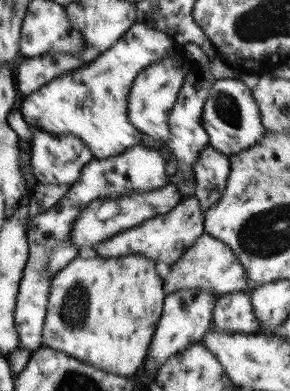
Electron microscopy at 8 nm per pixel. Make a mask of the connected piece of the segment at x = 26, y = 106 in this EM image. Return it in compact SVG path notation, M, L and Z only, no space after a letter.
M134 23L114 46L99 54L90 64L48 82L21 102L21 113L30 125L54 135L74 135L86 143L96 159L122 154L145 141L128 119L128 94L140 71L181 47L165 32Z

